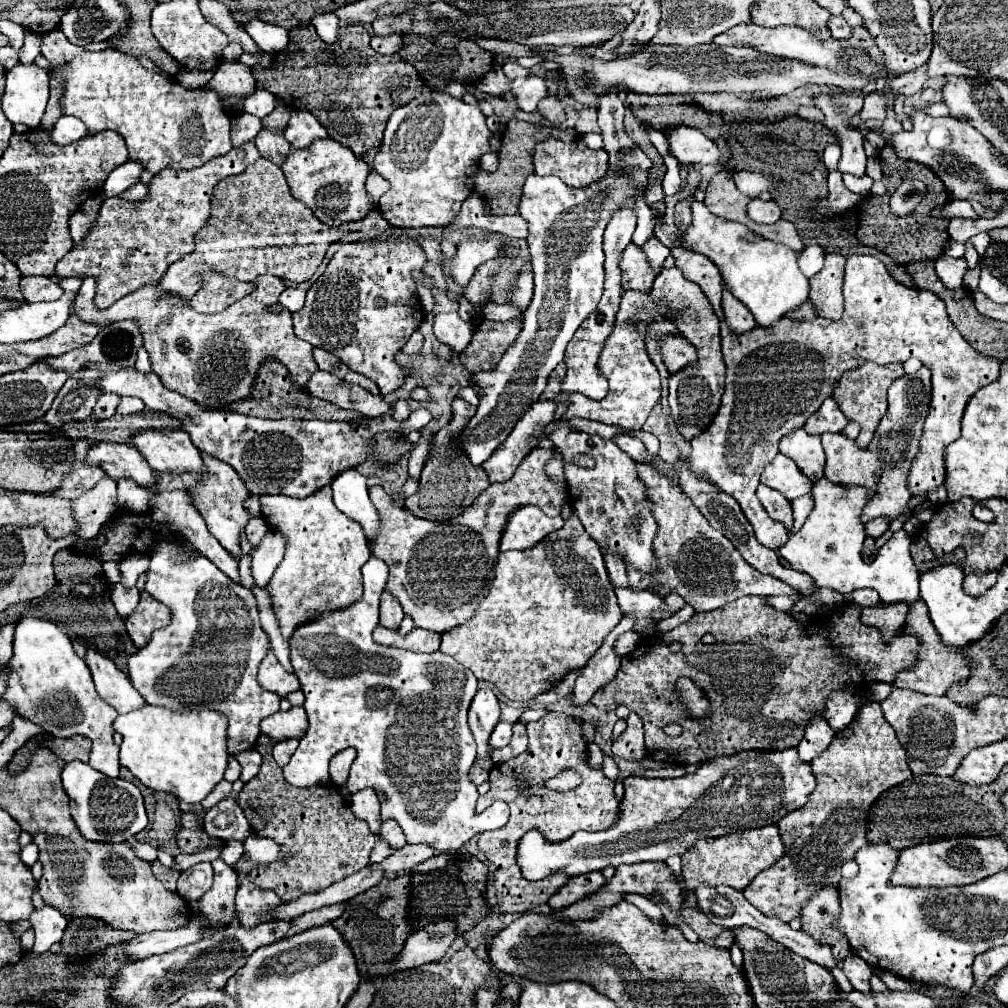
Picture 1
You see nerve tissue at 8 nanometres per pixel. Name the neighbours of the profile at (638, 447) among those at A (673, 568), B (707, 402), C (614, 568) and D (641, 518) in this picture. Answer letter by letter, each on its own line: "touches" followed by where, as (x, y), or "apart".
A: touches (645, 461)
B: apart
C: apart
D: touches (624, 452)

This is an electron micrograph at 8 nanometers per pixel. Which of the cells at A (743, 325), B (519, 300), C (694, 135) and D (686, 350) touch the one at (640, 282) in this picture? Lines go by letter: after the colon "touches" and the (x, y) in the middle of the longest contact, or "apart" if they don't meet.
A: apart
B: apart
C: apart
D: apart

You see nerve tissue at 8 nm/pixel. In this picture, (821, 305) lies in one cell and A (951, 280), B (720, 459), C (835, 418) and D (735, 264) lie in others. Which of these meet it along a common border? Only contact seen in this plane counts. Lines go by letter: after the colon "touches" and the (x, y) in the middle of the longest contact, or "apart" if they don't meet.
A: apart
B: touches (842, 297)
C: apart
D: touches (809, 288)

